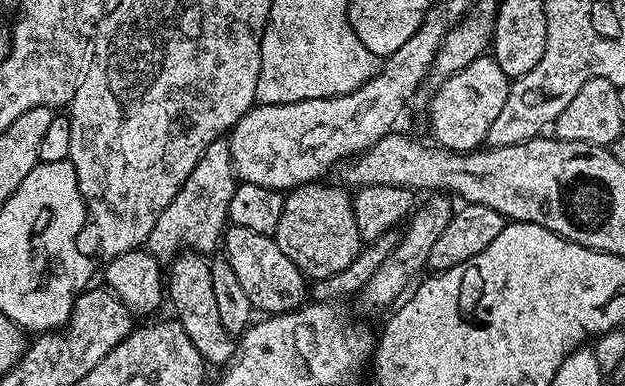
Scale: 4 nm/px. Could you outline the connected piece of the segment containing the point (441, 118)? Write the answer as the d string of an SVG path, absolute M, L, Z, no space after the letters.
M486 53L468 63L463 69L456 71L454 75L442 78L440 82L441 88L434 93L433 100L429 103L429 131L433 134L432 142L454 153L478 150L488 140L491 124L495 122L495 117L499 117L499 112L507 102L511 82L507 73L499 69L492 54Z

